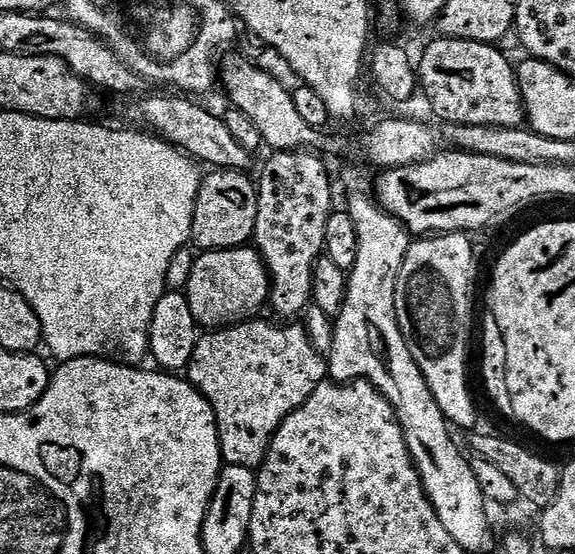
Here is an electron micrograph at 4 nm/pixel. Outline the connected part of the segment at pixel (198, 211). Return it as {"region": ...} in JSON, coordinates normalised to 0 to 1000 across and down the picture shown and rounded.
{"region":[[[367,307],[353,321],[334,384],[330,428],[346,455],[426,446],[442,430],[449,383],[449,339],[426,309]]]}

